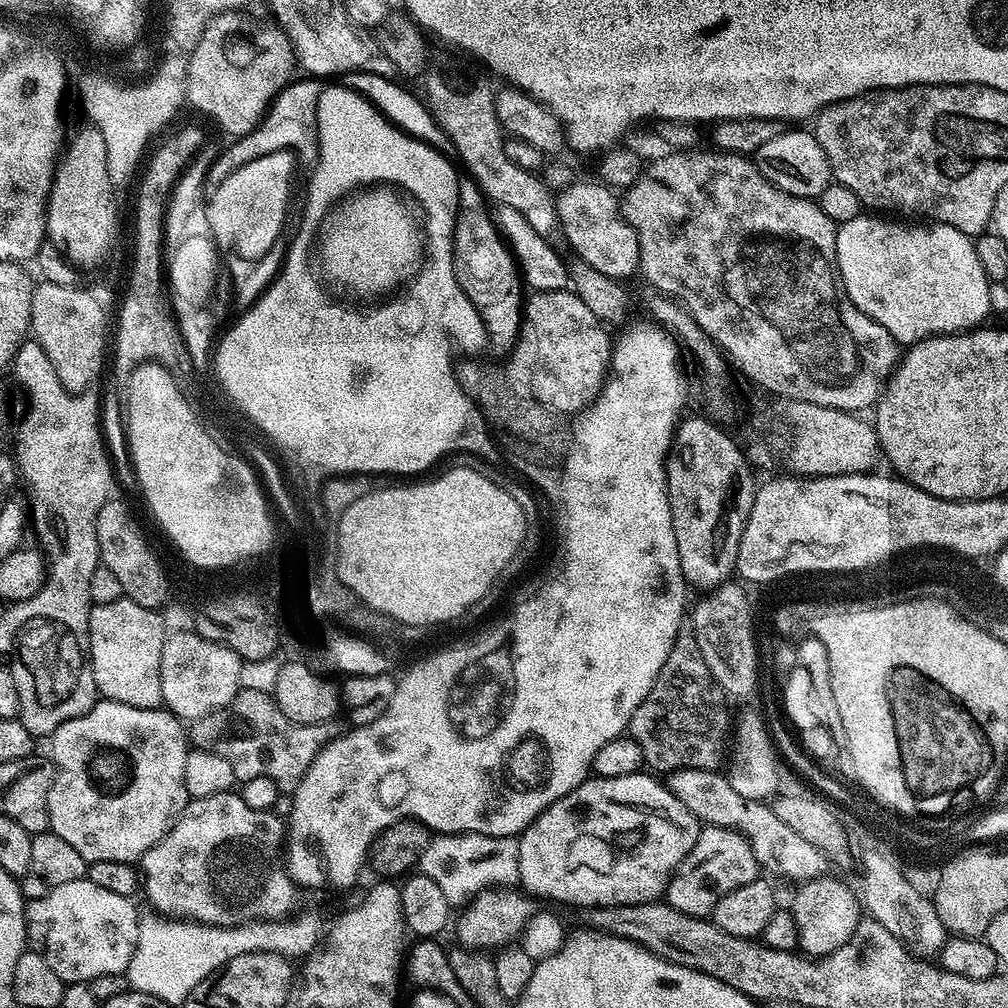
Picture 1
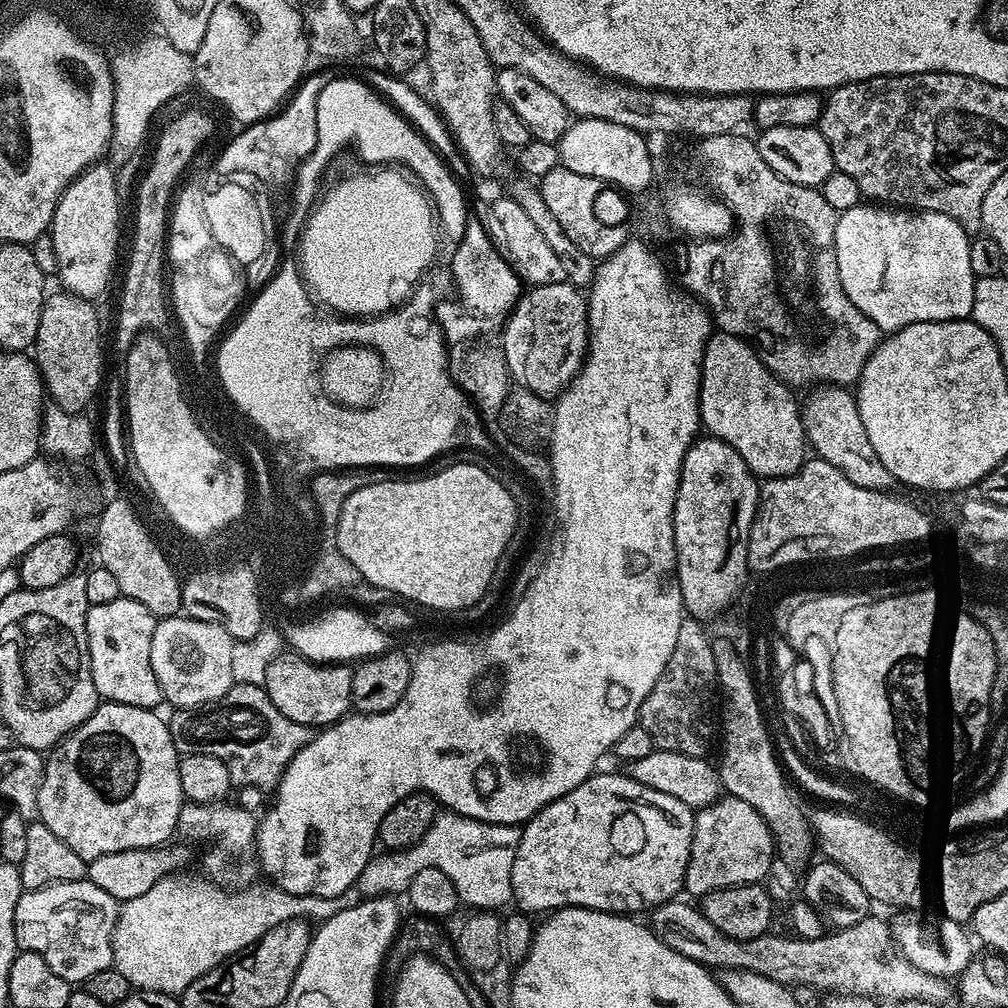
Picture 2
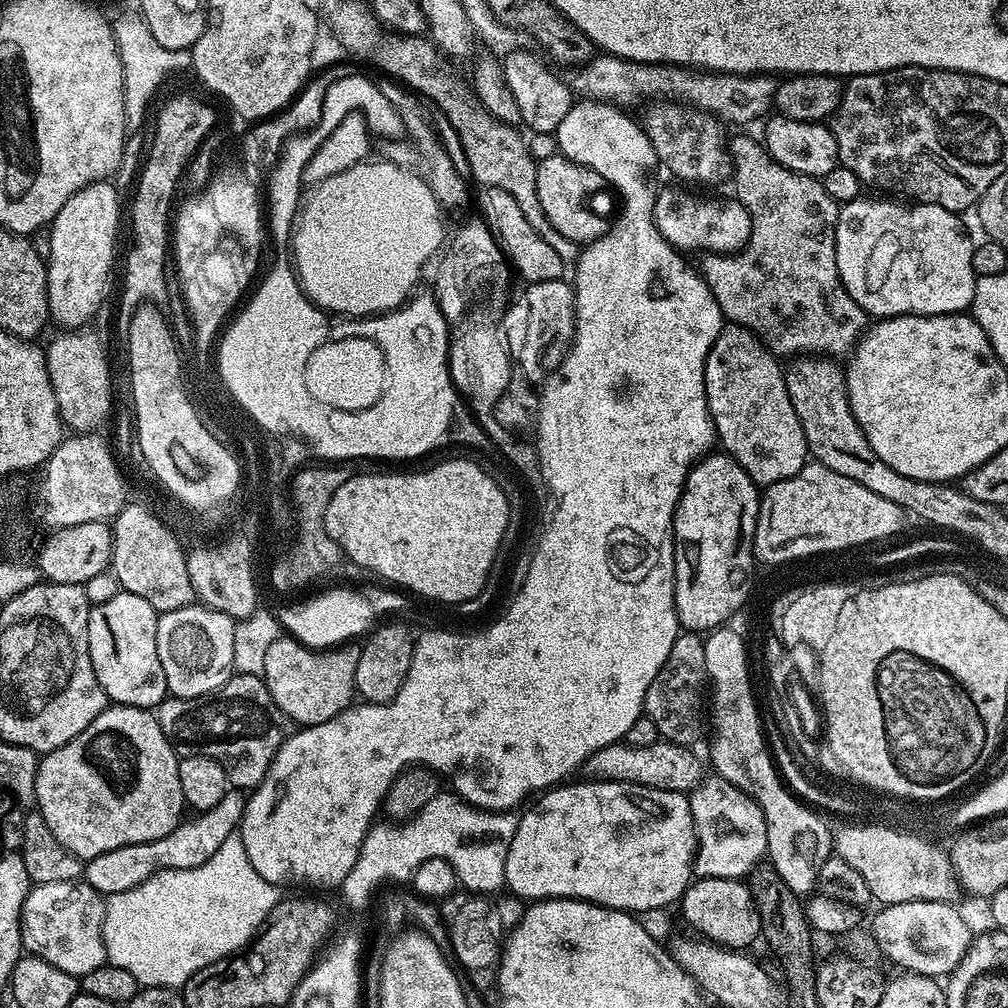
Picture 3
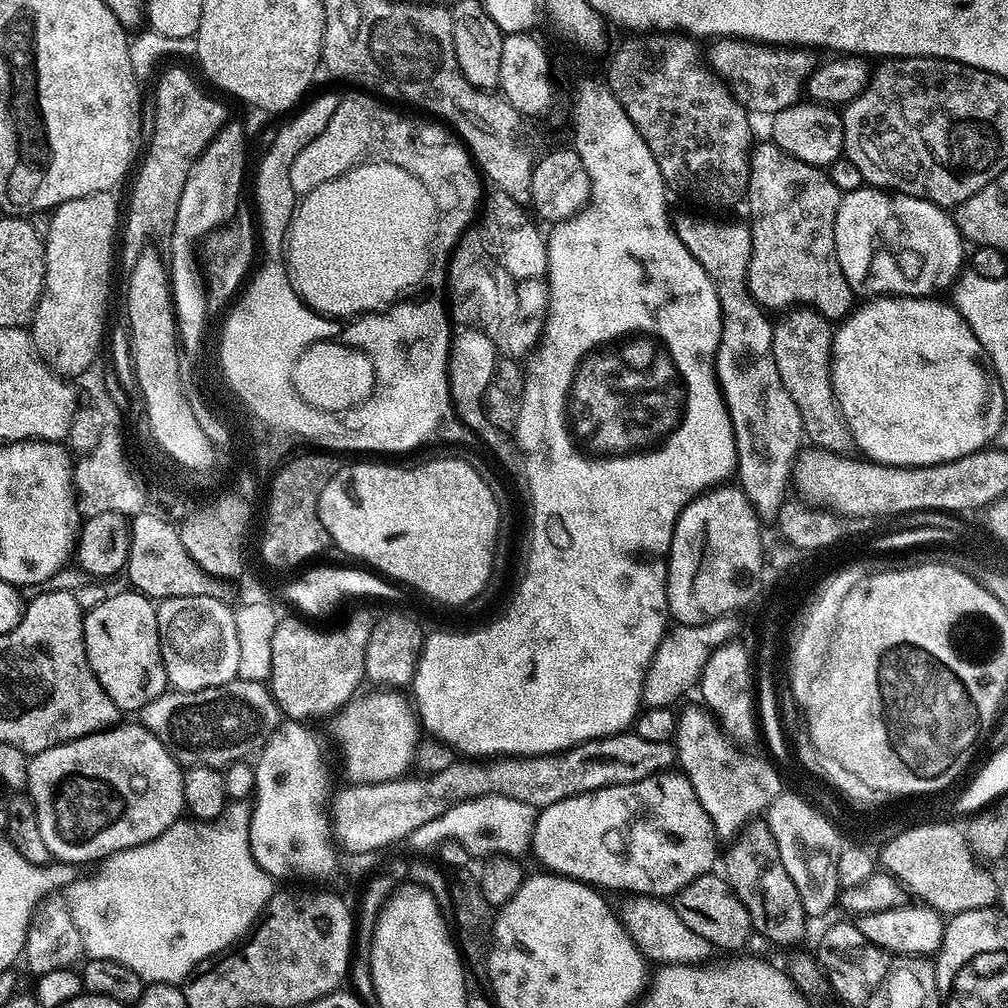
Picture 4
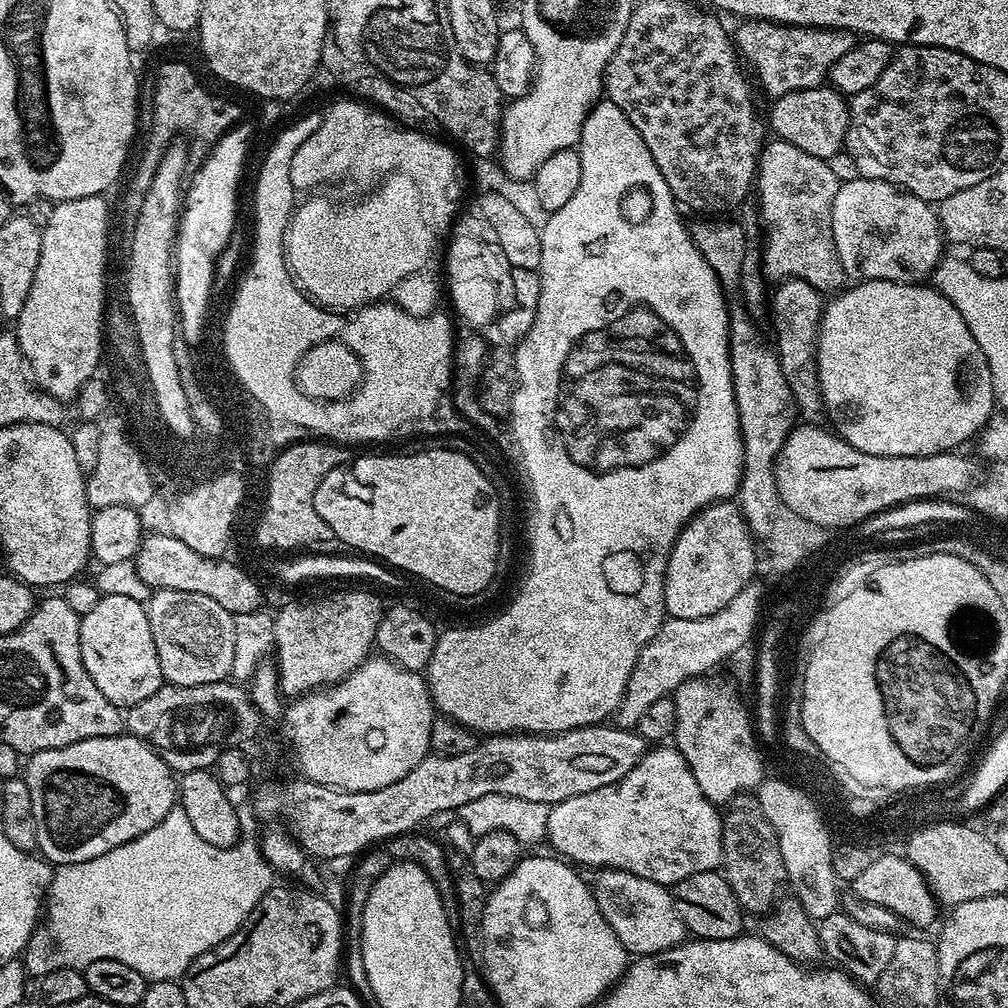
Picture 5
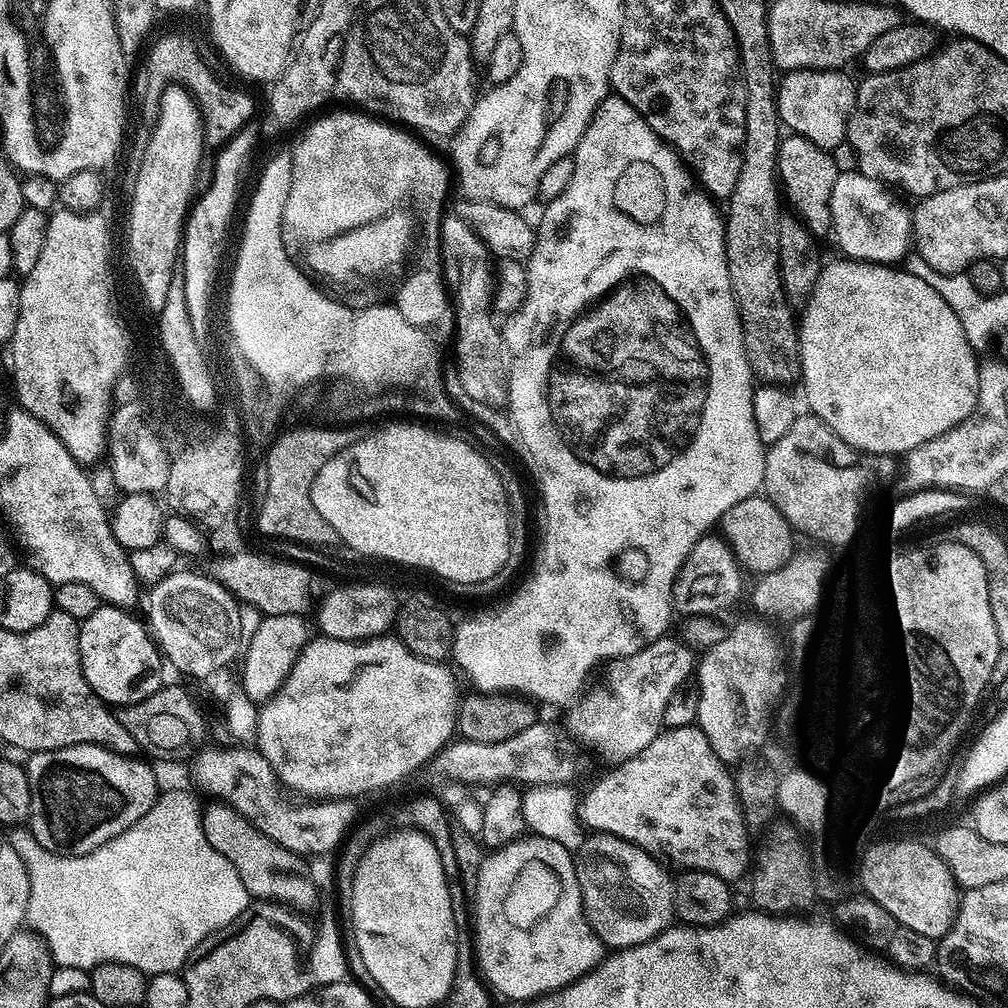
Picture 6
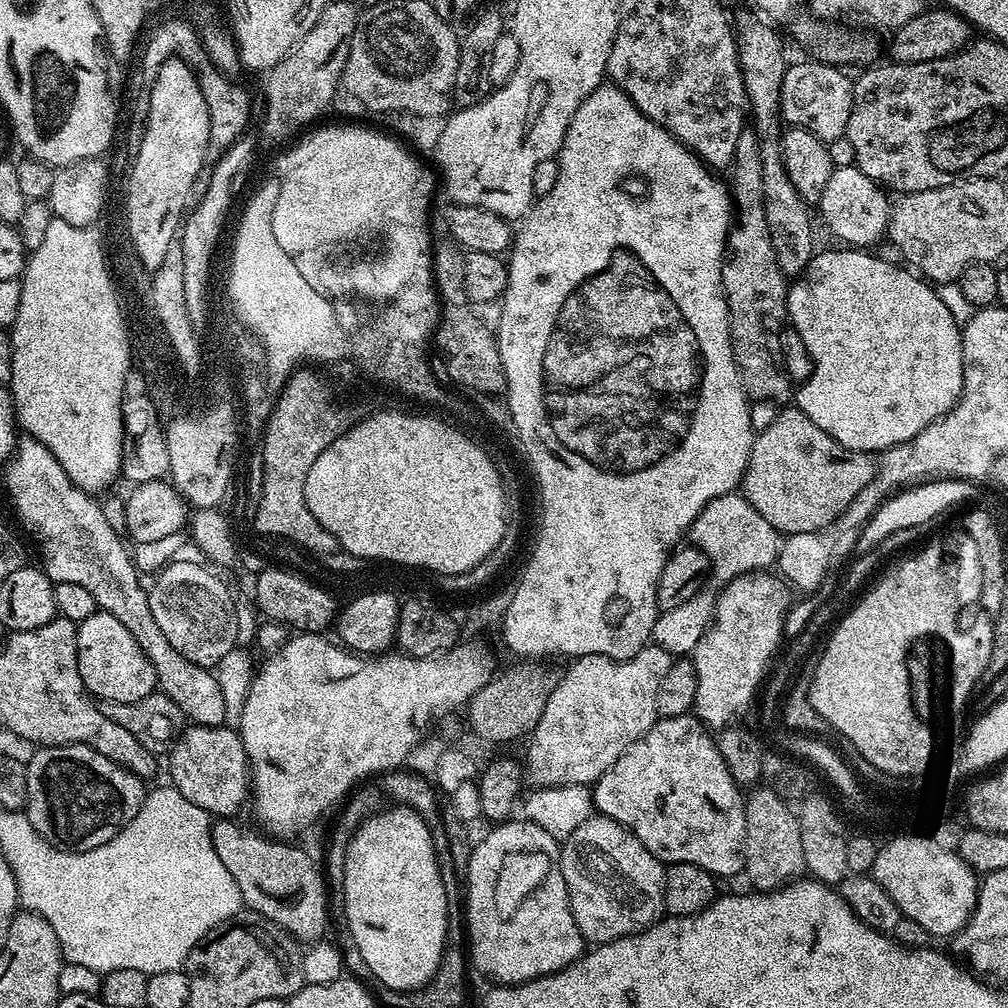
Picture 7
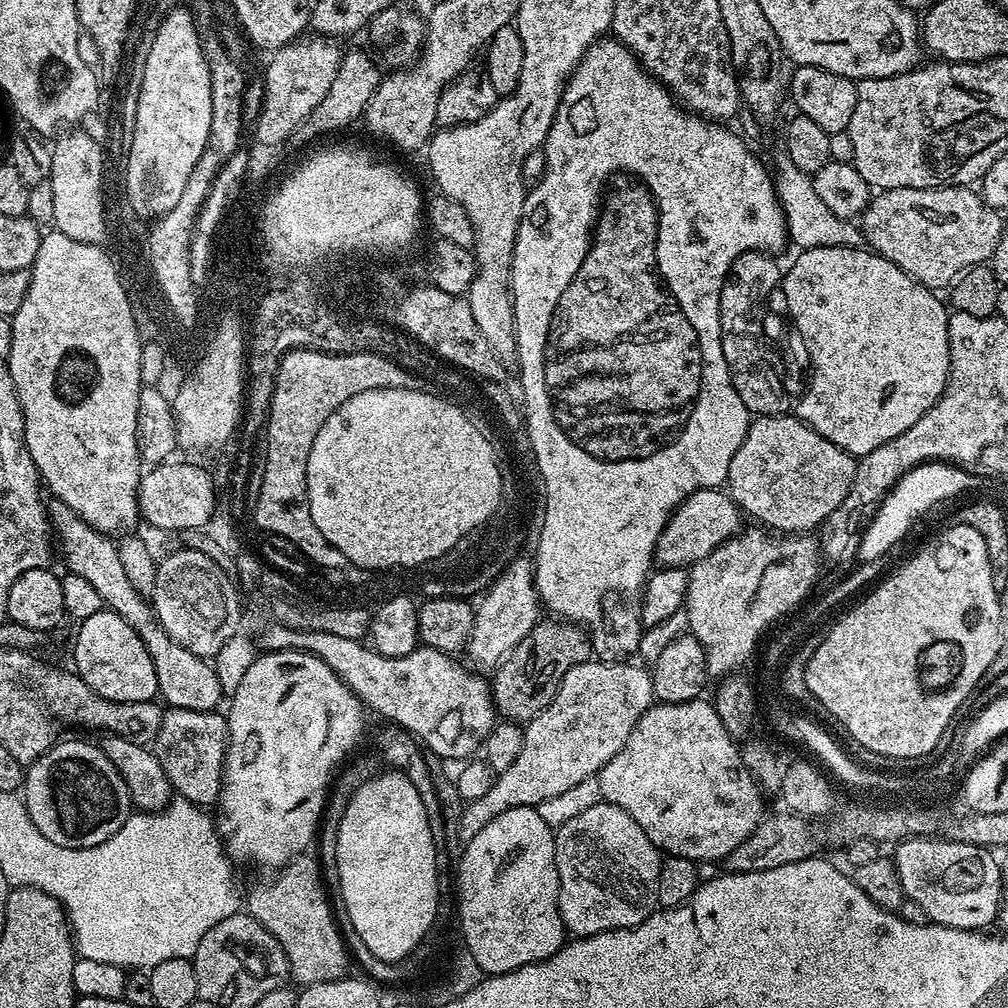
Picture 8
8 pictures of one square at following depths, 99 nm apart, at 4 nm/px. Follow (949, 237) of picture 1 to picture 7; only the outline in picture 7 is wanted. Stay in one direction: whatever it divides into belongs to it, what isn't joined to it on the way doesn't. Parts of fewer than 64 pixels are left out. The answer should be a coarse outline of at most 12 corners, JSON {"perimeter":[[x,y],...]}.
{"perimeter":[[833,168],[818,208],[844,246],[885,239],[889,193]]}

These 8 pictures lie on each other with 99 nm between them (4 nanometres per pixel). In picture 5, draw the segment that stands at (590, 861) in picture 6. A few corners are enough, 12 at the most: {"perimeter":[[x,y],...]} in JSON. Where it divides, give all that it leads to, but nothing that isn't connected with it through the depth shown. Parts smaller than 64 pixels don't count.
{"perimeter":[[601,868],[590,887],[629,954],[685,943],[672,893]]}

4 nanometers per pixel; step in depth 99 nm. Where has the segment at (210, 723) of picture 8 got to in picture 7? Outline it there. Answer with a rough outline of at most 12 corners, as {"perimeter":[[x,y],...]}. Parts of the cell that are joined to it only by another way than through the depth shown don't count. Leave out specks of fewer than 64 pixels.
{"perimeter":[[192,724],[167,753],[171,787],[212,818],[250,800],[239,731]]}

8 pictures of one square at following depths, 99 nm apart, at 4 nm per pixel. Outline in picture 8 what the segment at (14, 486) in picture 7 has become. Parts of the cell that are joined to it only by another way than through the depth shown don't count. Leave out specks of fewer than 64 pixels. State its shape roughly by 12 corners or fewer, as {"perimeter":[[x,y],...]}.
{"perimeter":[[59,502],[50,519],[64,568],[130,622],[168,708],[215,712],[213,665],[158,623],[117,545]]}

